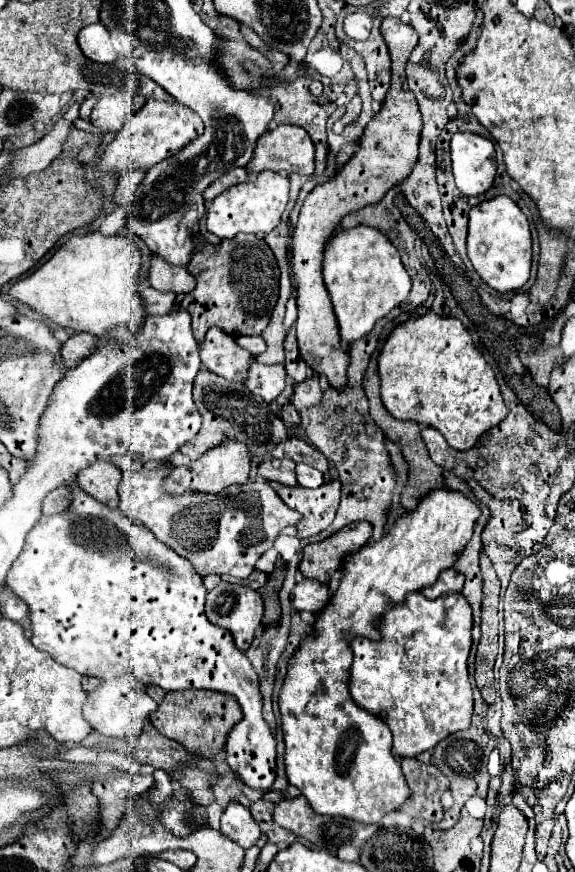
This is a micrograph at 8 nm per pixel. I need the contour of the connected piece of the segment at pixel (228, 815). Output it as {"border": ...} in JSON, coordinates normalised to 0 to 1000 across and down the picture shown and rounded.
{"border":[[[402,920],[384,936],[384,954],[423,972],[437,972],[450,963],[450,945],[440,940],[437,931],[416,920]]]}

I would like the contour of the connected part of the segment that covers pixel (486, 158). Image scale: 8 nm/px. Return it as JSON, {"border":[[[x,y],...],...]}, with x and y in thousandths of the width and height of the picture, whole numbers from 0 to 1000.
{"border":[[[795,151],[784,158],[791,211],[809,225],[843,222],[861,206],[864,186],[854,161],[823,151]]]}

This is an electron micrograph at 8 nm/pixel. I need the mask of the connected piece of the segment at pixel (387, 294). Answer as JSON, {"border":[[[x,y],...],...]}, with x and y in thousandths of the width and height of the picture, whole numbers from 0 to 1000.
{"border":[[[645,259],[586,261],[586,266],[572,271],[562,289],[562,323],[572,333],[600,399],[638,385],[652,369],[694,351],[715,333],[715,319],[697,303],[694,287],[670,268]]]}

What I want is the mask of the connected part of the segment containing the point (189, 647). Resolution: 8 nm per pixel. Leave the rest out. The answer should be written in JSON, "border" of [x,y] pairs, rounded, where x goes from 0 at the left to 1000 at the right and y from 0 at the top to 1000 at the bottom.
{"border":[[[130,553],[120,557],[127,564],[123,580],[96,592],[71,592],[47,612],[40,633],[9,665],[50,695],[57,741],[148,775],[200,778],[231,773],[245,784],[270,784],[283,791],[377,791],[405,798],[423,814],[423,826],[395,842],[391,872],[433,904],[468,906],[478,897],[478,846],[454,821],[450,780],[430,752],[409,743],[402,727],[360,711],[353,663],[329,642],[277,622],[256,603],[214,592],[203,583],[165,576]]]}

